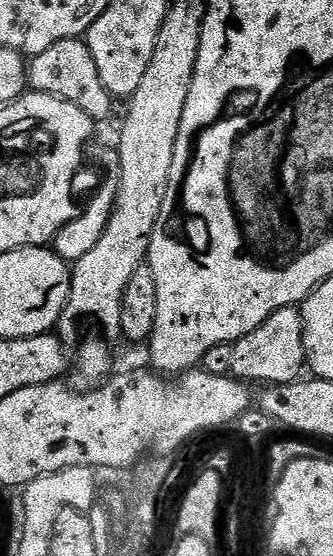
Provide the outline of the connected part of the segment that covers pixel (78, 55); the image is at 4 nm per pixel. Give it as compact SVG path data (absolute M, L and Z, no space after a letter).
M81 38L59 40L59 44L51 44L47 52L32 55L27 62L27 86L30 91L54 94L75 104L75 108L83 108L83 112L94 120L107 117L115 105L113 95L103 88L103 80L99 77L99 68L95 65L95 56L91 56L88 41Z

